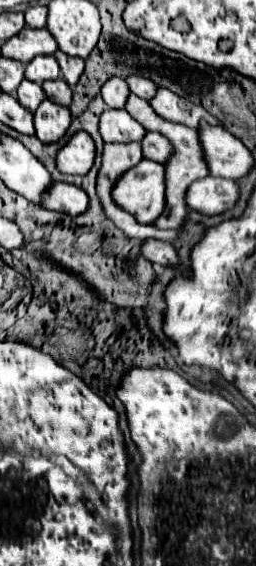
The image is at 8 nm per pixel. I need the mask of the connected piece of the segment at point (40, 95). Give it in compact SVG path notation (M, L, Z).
M25 78L19 84L19 88L17 88L17 98L19 98L19 102L23 106L27 106L27 110L35 112L37 106L39 106L39 102L45 98L45 92L43 92L43 88L41 88L39 82L31 82L31 80Z

